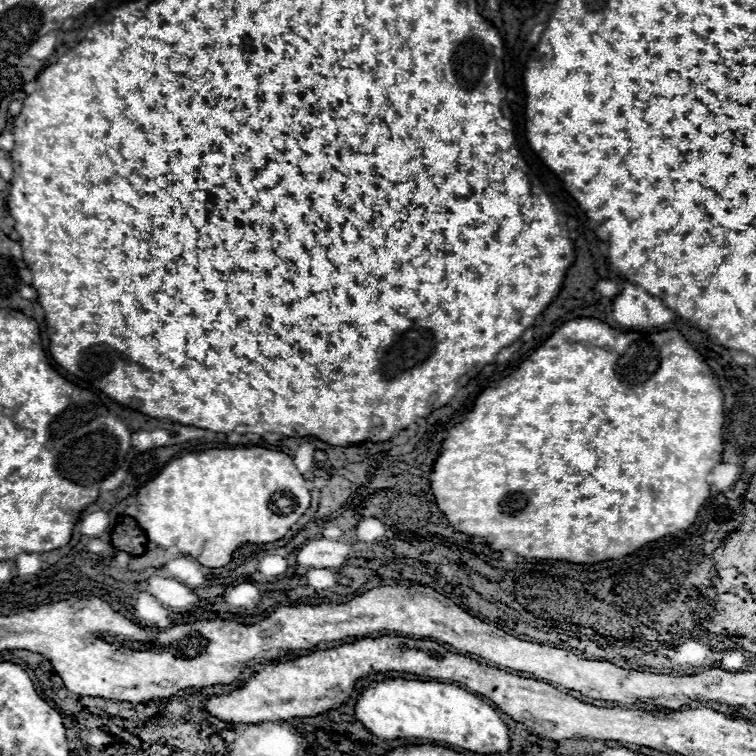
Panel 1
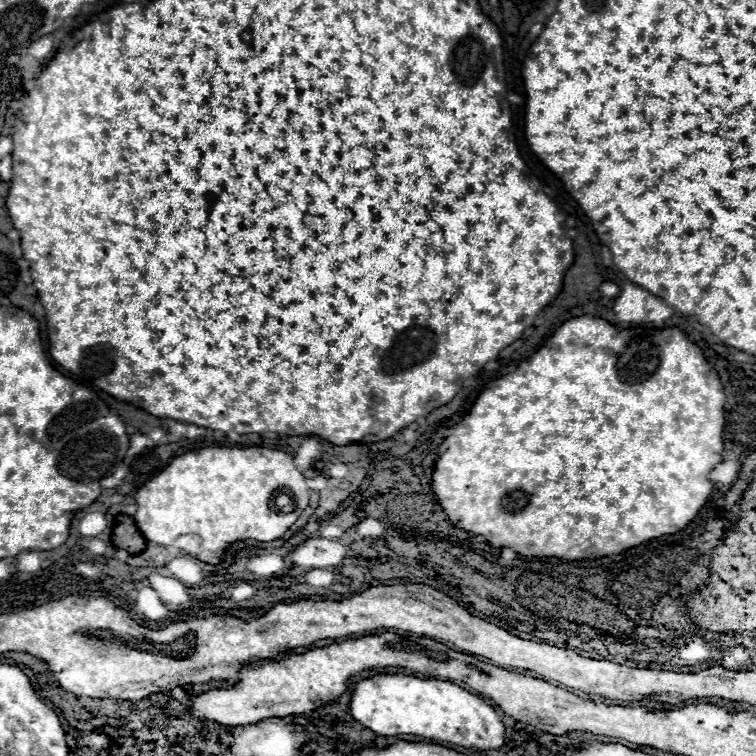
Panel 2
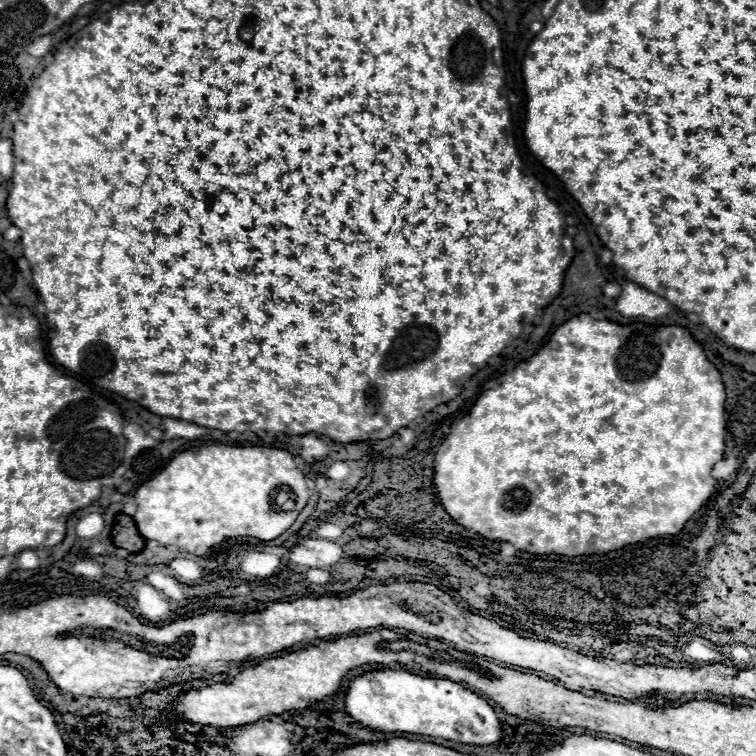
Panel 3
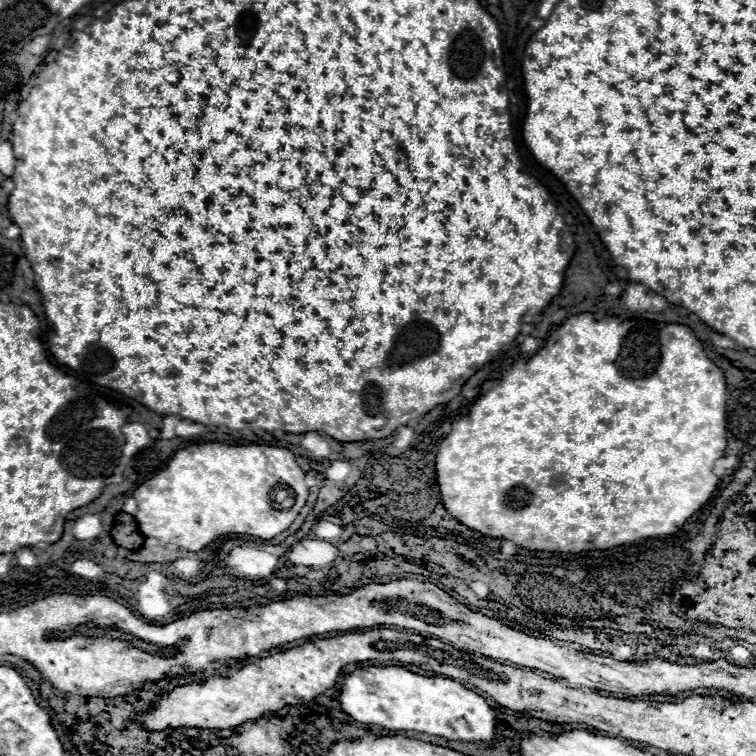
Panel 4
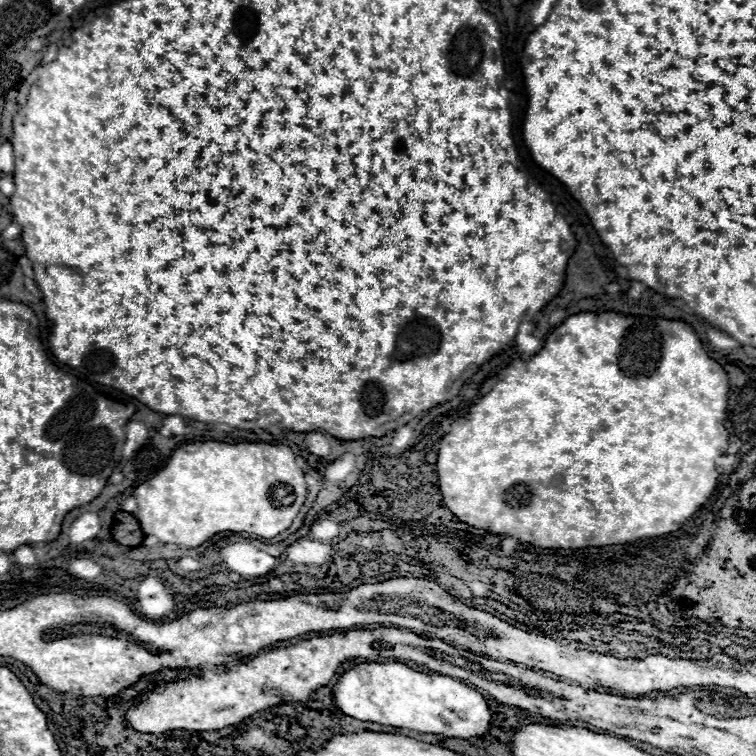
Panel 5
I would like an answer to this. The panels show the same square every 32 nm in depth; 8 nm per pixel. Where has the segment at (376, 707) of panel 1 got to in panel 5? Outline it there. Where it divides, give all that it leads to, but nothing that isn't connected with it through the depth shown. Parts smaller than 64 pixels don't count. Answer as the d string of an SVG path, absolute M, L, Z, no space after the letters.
M400 662L356 664L340 674L332 696L338 708L356 720L440 734L446 738L484 738L488 736L492 724L490 708L476 690L450 676L422 674Z

